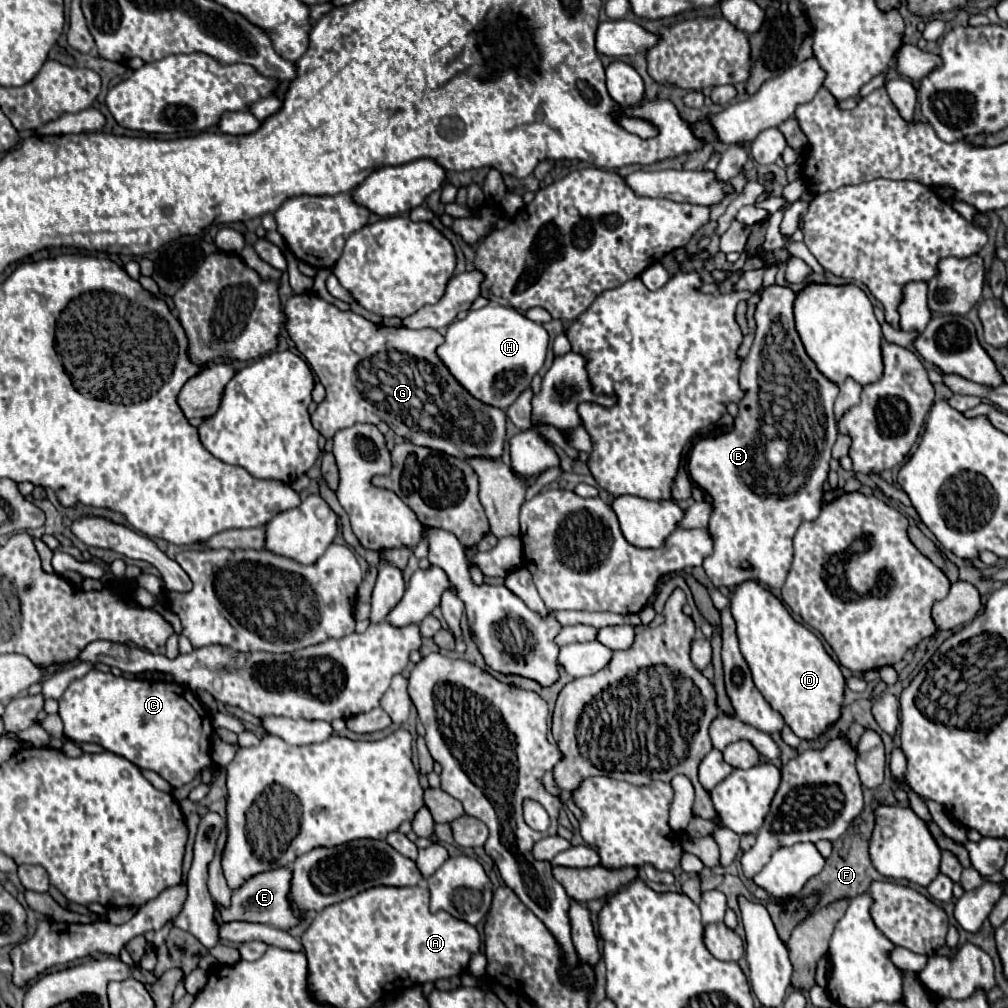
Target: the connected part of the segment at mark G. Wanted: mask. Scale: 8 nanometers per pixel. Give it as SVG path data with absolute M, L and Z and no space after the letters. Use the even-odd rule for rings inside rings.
M313 292L291 296L283 308L283 314L287 318L285 330L289 338L295 342L301 356L307 360L313 374L325 386L327 396L323 402L317 404L311 422L313 428L327 440L331 440L337 430L353 426L357 422L385 422L395 434L407 438L411 444L459 456L461 460L467 460L471 456L501 456L507 422L505 412L487 404L479 404L479 400L475 400L471 394L467 394L467 390L455 384L455 378L435 356L435 348L445 340L437 330L411 330L405 326L387 328L381 324L373 324L351 310L341 312Z

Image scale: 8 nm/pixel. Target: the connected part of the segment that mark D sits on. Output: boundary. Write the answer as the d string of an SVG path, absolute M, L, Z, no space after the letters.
M747 580L731 596L731 614L737 622L737 638L757 690L777 710L785 724L803 740L821 738L841 718L845 678L839 664L825 652L821 640L795 622L787 608L757 582Z

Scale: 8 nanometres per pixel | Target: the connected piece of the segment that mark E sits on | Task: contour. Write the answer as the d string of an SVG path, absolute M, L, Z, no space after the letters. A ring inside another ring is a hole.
M277 868L271 872L261 872L259 876L253 876L239 888L239 892L233 892L231 906L229 908L219 908L223 920L247 920L247 922L261 922L261 924L271 924L281 930L289 930L299 922L297 914L291 912L287 904L287 884L291 882L291 870L289 868Z

